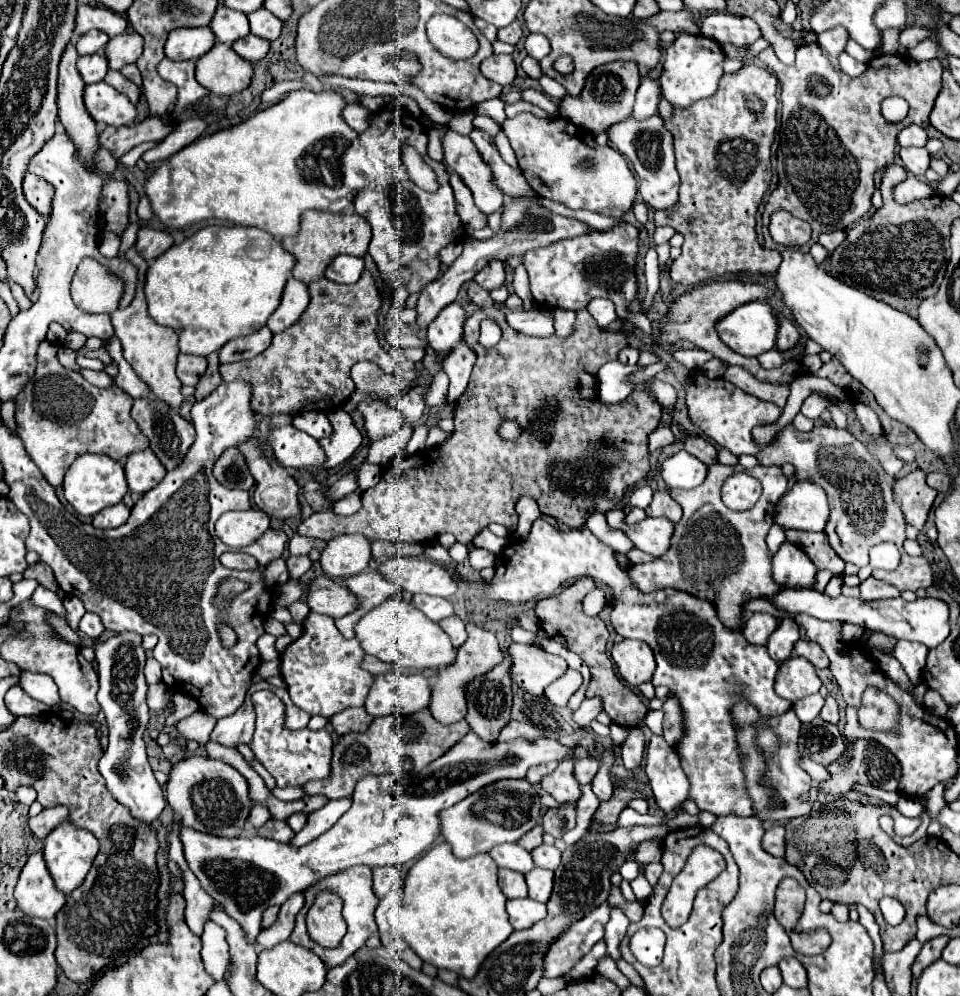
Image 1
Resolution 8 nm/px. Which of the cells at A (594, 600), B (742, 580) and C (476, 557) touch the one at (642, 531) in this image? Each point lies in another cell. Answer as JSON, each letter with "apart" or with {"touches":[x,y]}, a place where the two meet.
{"A":"apart","B":{"touches":[670,542]},"C":"apart"}

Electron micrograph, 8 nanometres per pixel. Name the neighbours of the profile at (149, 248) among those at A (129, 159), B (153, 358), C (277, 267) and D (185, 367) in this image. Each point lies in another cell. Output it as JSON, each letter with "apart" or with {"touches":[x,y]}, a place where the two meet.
{"A":"apart","B":{"touches":[140,254]},"C":{"touches":[161,253]},"D":"apart"}

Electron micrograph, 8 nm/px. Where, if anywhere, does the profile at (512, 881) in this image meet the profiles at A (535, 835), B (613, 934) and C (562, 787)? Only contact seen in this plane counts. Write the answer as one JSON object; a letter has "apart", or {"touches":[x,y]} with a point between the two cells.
{"A":"apart","B":"apart","C":"apart"}

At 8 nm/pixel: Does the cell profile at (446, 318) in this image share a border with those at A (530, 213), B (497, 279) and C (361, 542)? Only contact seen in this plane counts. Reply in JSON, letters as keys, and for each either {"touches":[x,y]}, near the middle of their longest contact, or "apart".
{"A":{"touches":[438,313]},"B":"apart","C":"apart"}

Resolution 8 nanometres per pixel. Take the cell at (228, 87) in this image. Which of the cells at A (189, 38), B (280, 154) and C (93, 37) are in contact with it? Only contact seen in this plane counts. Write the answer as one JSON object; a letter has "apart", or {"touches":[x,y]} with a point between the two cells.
{"A":{"touches":[207,51]},"B":"apart","C":"apart"}

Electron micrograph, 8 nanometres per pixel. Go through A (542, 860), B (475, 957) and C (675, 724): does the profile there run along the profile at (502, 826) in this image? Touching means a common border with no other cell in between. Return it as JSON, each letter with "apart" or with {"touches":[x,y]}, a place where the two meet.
{"A":"apart","B":{"touches":[460,858]},"C":"apart"}

